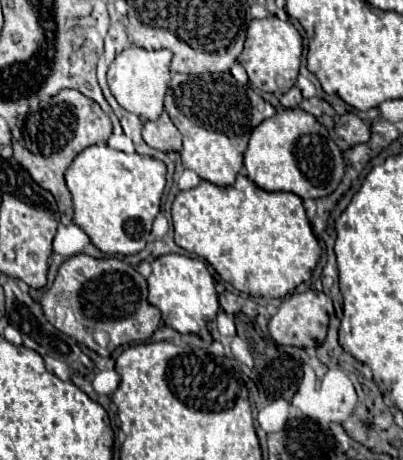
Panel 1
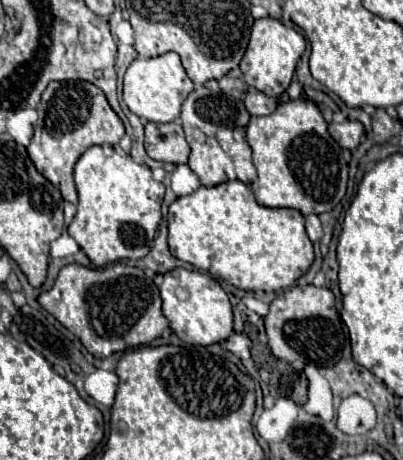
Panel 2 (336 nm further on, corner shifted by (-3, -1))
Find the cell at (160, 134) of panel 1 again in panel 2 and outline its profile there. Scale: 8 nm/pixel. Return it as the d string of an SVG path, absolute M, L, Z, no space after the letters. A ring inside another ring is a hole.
M179 122L145 124L145 150L153 160L185 164L189 158L189 144Z

